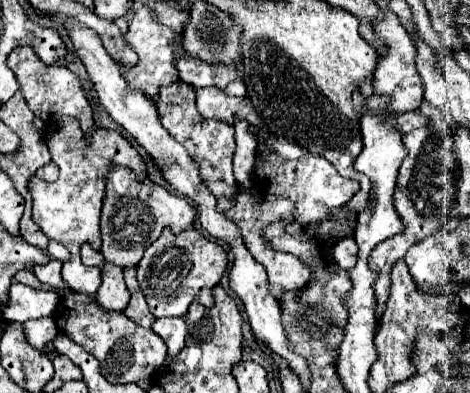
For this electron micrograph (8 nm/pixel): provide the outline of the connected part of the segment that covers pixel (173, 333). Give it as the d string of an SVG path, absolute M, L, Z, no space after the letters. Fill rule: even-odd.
M159 318L153 324L153 330L165 340L167 348L169 348L169 356L171 352L179 352L185 346L185 336L187 336L187 324L185 318Z

